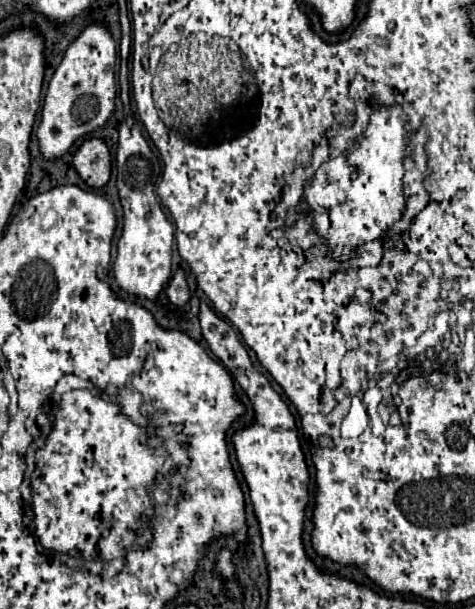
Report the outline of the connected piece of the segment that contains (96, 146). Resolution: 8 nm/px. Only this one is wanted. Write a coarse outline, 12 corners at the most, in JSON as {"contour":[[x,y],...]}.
{"contour":[[87,139],[73,165],[91,187],[111,175],[111,155],[103,139]]}

